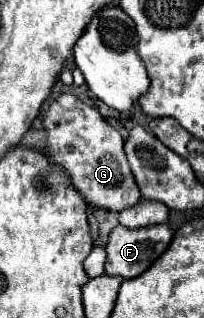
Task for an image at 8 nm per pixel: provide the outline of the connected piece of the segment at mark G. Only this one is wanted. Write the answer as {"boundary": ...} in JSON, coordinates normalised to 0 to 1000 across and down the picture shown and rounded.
{"boundary":[[[299,299],[279,318],[260,318],[211,387],[240,431],[230,494],[250,519],[289,519],[348,550],[368,588],[436,645],[534,664],[603,664],[691,626],[608,478],[603,434],[564,399],[544,399],[485,362],[485,349],[466,349],[466,336],[397,324],[358,299]]]}

